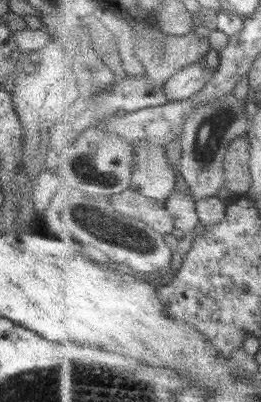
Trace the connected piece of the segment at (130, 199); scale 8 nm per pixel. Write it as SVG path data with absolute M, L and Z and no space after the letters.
M136 190L116 194L111 201L118 214L139 218L162 234L172 234L177 228L174 215L164 208L162 202L156 202Z

